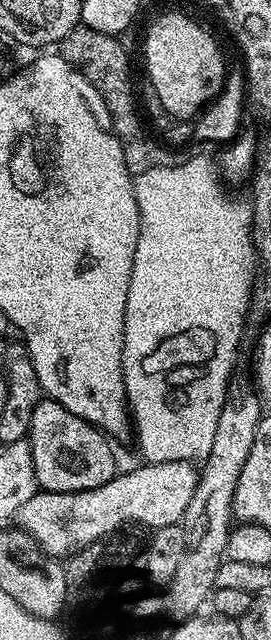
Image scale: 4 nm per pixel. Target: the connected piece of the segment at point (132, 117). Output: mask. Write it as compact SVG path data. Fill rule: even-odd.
M79 26L73 28L56 45L56 52L72 65L75 72L80 74L81 79L89 87L105 94L106 105L110 107L110 119L113 127L121 133L124 162L131 174L139 176L144 174L144 170L160 170L160 166L180 166L184 159L183 153L165 148L160 141L153 140L152 137L145 136L142 132L134 132L138 128L138 112L134 109L133 98L126 96L126 91L130 88L130 56L126 53L122 42L117 36L100 34L100 30ZM121 131L126 133L123 134Z

